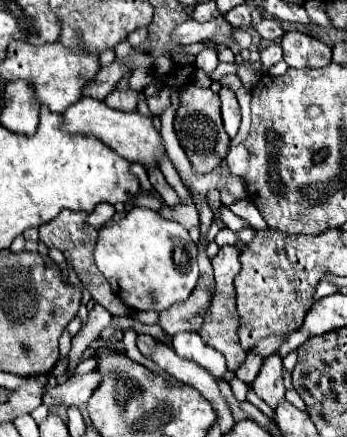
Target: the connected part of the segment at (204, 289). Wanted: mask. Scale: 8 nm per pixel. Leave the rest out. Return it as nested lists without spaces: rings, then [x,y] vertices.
[[[206,202],[196,204],[200,212],[200,242],[198,242],[198,264],[200,264],[200,280],[194,288],[192,296],[186,302],[174,304],[172,308],[160,312],[158,326],[170,336],[178,332],[198,332],[202,326],[202,318],[210,308],[212,300],[212,288],[214,288],[214,274],[210,258],[206,256],[206,234],[212,224],[212,210]]]

